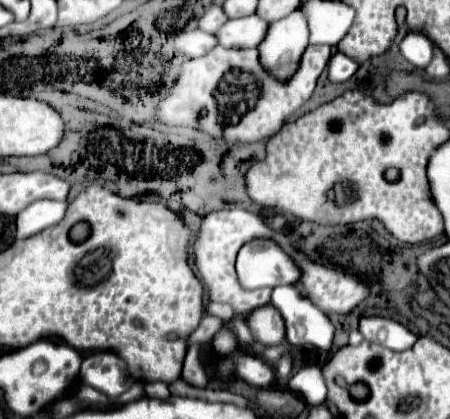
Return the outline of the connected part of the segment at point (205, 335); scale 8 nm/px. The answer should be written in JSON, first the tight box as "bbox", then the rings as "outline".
{"bbox":[187,315,223,346],"outline":[[[205,315],[198,328],[188,337],[187,344],[191,346],[195,343],[204,344],[211,342],[221,324],[223,324],[223,322],[221,322],[219,318]]]}

